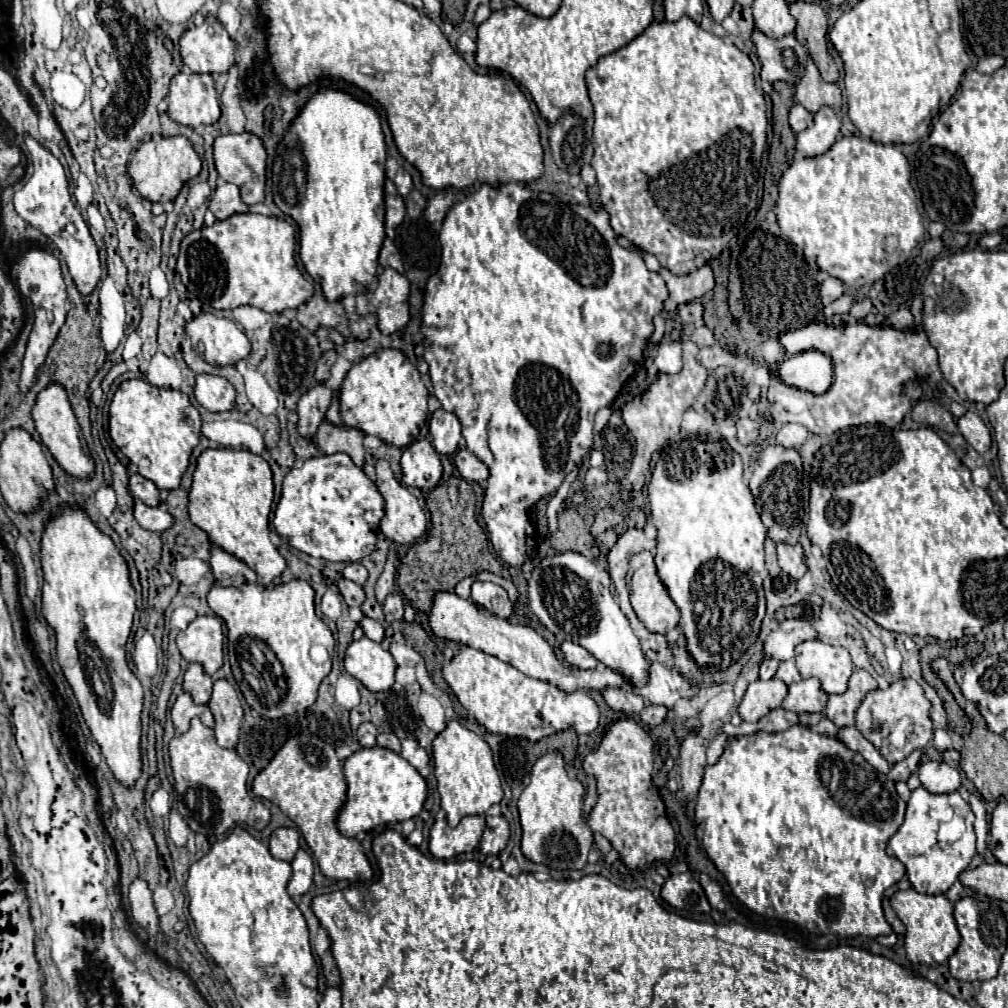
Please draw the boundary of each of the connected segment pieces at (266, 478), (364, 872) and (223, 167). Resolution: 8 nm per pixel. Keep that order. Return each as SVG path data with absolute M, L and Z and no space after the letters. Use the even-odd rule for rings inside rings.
M209 448L197 458L193 486L189 490L189 516L207 532L213 546L245 562L263 586L271 586L287 568L285 558L269 540L269 512L273 504L273 474L269 464L249 452Z
M295 736L293 740L287 740L285 748L281 748L281 752L277 752L277 756L273 756L265 770L253 780L253 794L277 804L297 824L327 878L349 882L367 882L373 878L373 868L361 842L347 838L337 830L337 816L347 798L347 782L343 776L343 764L333 746L315 736Z
M249 132L243 134L227 134L227 136L217 136L213 144L213 158L215 158L215 168L219 176L225 182L237 184L241 190L241 198L245 204L257 204L263 202L265 198L265 148L263 142Z

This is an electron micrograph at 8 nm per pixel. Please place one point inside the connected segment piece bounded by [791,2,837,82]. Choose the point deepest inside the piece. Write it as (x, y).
(811, 31)

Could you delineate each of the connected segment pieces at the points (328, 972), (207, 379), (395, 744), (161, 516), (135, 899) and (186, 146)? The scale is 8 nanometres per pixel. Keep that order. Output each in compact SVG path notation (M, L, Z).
M327 950L323 956L321 956L321 966L323 966L323 974L327 978L327 984L329 986L337 986L341 982L341 974L337 970L337 964L335 964L335 958L331 954L331 950Z
M199 374L195 384L195 398L209 412L229 412L237 408L235 388L221 376Z
M381 732L377 736L377 744L383 748L389 748L393 752L401 752L401 740L393 732Z
M135 500L135 520L141 524L141 528L151 532L165 532L173 524L173 518L167 512L167 508L163 506L151 508L141 500Z
M137 878L131 884L129 900L131 900L131 910L133 910L135 922L141 928L145 928L151 936L155 936L159 932L159 916L155 912L155 904L151 898L151 890L147 888L147 882Z
M155 134L149 140L145 140L139 146L139 150L135 150L127 172L129 172L129 178L131 178L133 186L137 186L137 190L141 192L143 198L163 204L167 200L175 200L177 194L181 192L181 188L191 178L199 176L199 172L201 172L201 158L193 150L193 144L191 144L189 138Z

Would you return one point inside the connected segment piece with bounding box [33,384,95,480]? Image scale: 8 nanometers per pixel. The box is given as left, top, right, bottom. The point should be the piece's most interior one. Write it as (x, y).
(56, 423)

